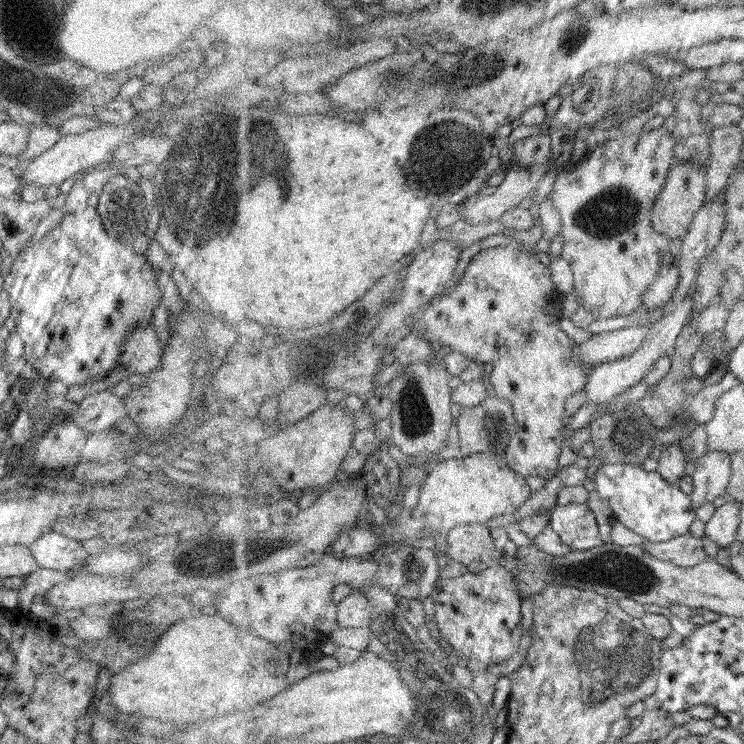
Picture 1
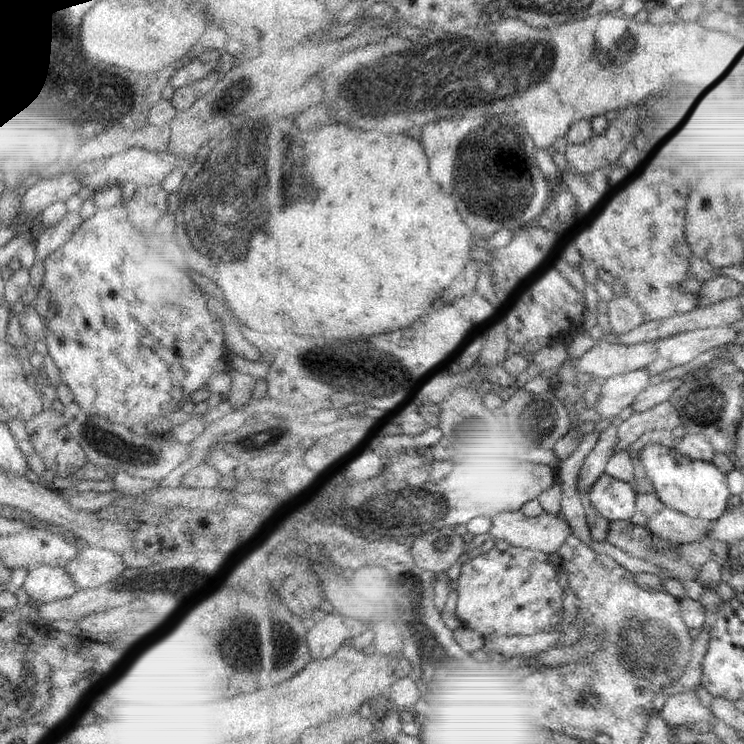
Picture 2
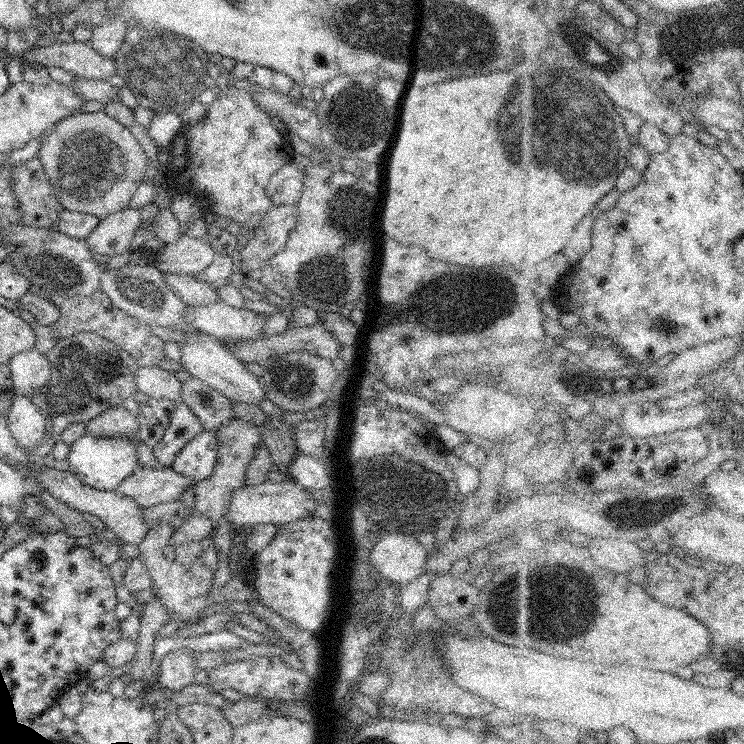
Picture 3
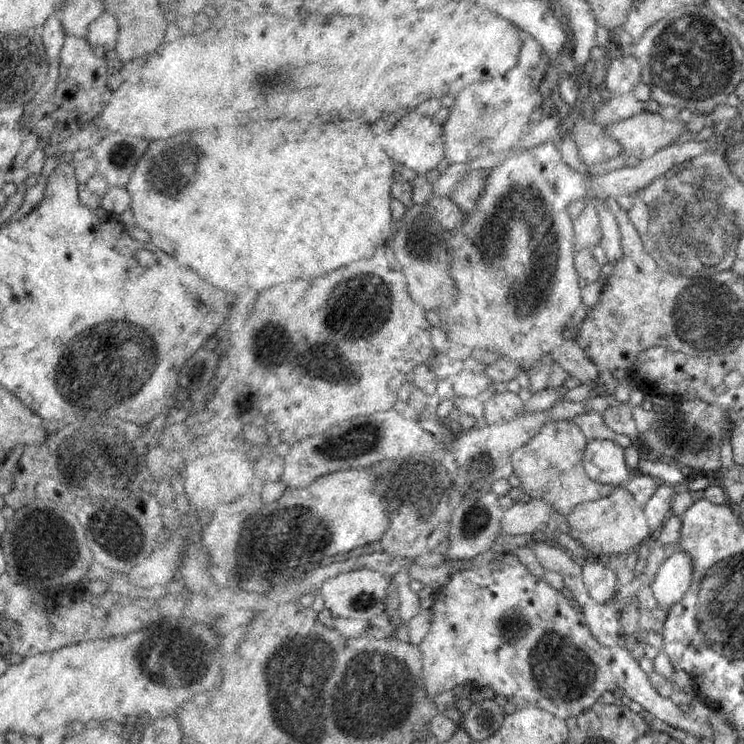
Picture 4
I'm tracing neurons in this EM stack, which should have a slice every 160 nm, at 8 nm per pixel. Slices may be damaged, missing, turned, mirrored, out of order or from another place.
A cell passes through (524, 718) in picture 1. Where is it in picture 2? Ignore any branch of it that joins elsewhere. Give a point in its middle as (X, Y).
(647, 637)

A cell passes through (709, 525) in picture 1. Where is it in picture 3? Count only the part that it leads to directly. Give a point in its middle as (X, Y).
(25, 424)

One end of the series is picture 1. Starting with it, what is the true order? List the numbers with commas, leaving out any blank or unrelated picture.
1, 2, 3, 4

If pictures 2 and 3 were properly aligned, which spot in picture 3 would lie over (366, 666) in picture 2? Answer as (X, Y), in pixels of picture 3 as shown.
(399, 638)

